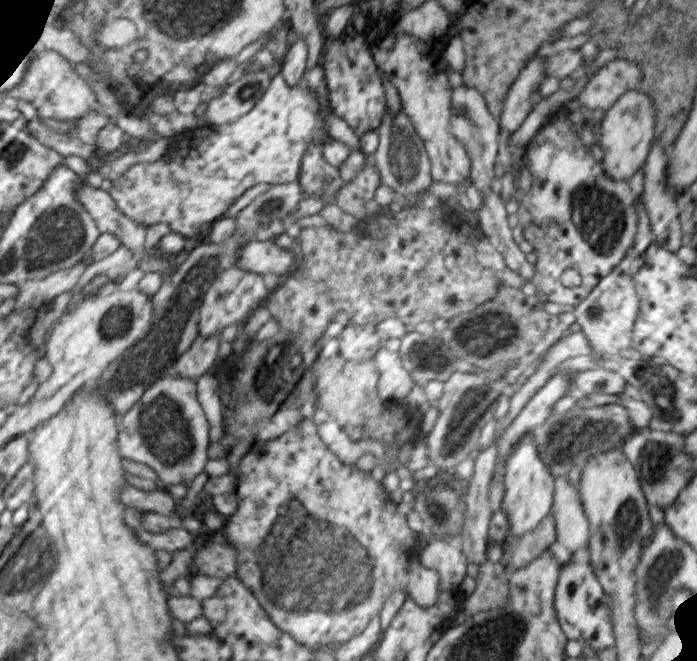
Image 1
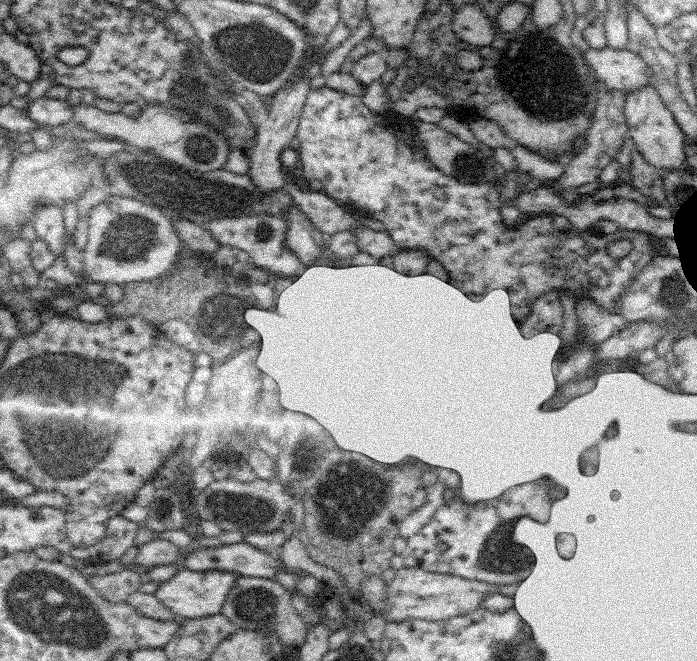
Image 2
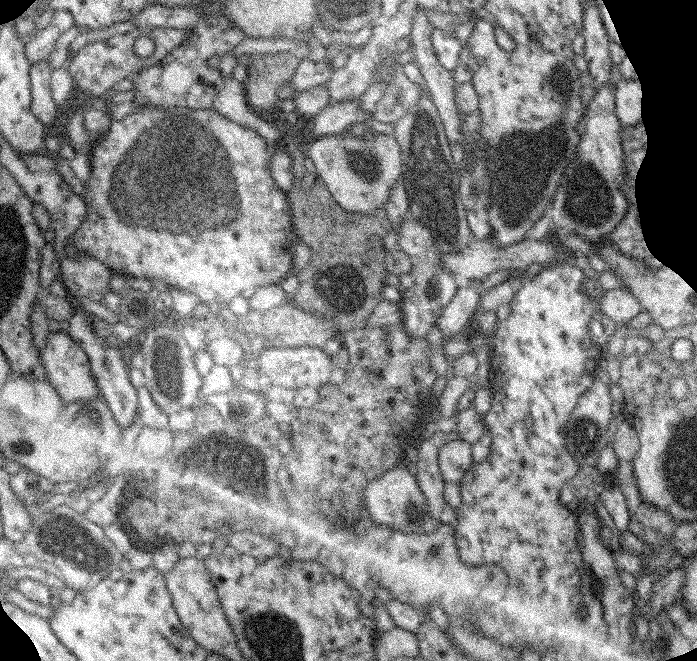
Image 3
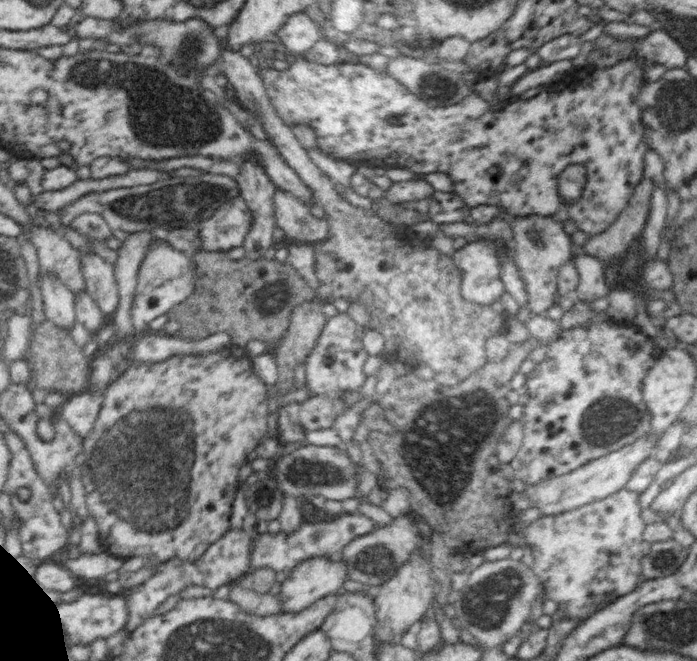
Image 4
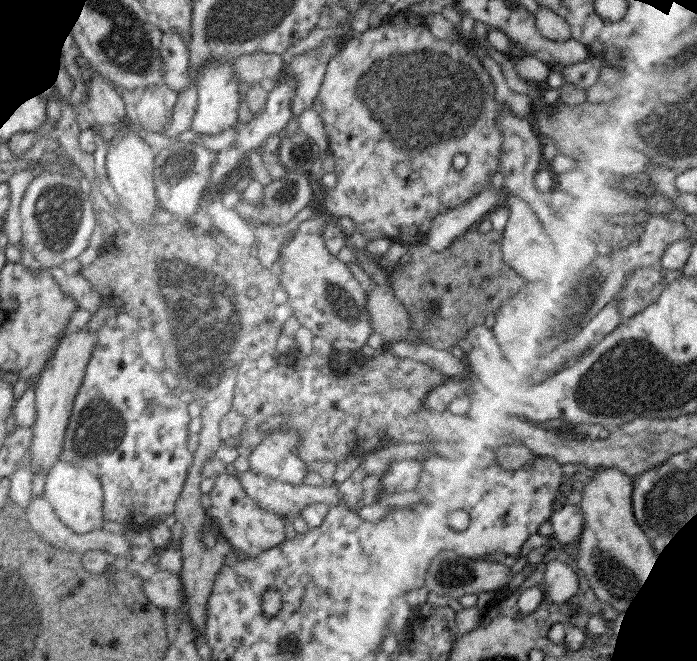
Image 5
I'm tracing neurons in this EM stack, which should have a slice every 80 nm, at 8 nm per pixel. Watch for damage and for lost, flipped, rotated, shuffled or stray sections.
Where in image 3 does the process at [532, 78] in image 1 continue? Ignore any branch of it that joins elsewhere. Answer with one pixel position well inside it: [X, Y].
[395, 644]

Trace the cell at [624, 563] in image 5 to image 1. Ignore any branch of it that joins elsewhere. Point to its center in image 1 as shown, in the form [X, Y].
[57, 91]

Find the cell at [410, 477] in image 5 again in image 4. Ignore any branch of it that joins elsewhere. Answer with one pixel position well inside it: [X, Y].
[417, 189]

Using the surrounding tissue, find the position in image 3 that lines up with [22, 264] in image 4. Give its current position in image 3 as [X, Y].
[357, 26]

